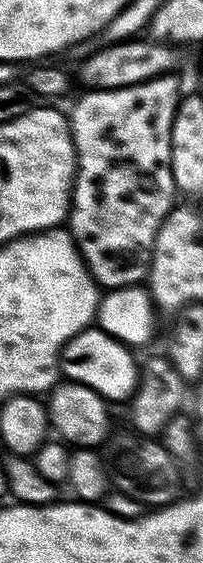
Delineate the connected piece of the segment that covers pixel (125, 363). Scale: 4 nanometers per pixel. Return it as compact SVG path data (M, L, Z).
M88 326L67 340L59 352L59 373L66 381L87 386L110 403L126 403L136 394L139 381L139 364L130 352L128 345L103 329Z

